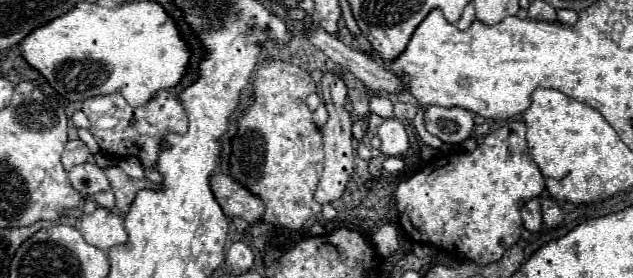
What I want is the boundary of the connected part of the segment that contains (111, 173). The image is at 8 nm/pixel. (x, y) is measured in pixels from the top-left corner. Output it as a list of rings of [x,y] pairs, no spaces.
[[[106,167],[104,169],[108,181],[110,181],[110,187],[112,187],[112,193],[116,197],[116,207],[118,211],[126,213],[130,209],[130,203],[134,201],[136,193],[140,189],[160,189],[160,185],[154,185],[150,183],[148,179],[130,179],[120,167]]]

